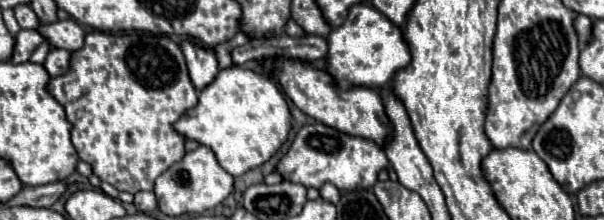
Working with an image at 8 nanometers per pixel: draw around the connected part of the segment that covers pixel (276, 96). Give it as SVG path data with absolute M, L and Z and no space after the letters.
M228 67L228 69L222 69L210 85L206 85L202 91L198 91L196 107L184 111L184 115L174 123L174 129L184 139L192 139L192 141L212 149L220 167L236 177L236 175L244 175L248 169L262 165L264 161L268 161L268 157L272 157L278 151L278 147L288 139L290 119L292 119L292 115L286 105L286 99L282 97L282 93L276 89L276 85L268 77L254 73L250 69Z

